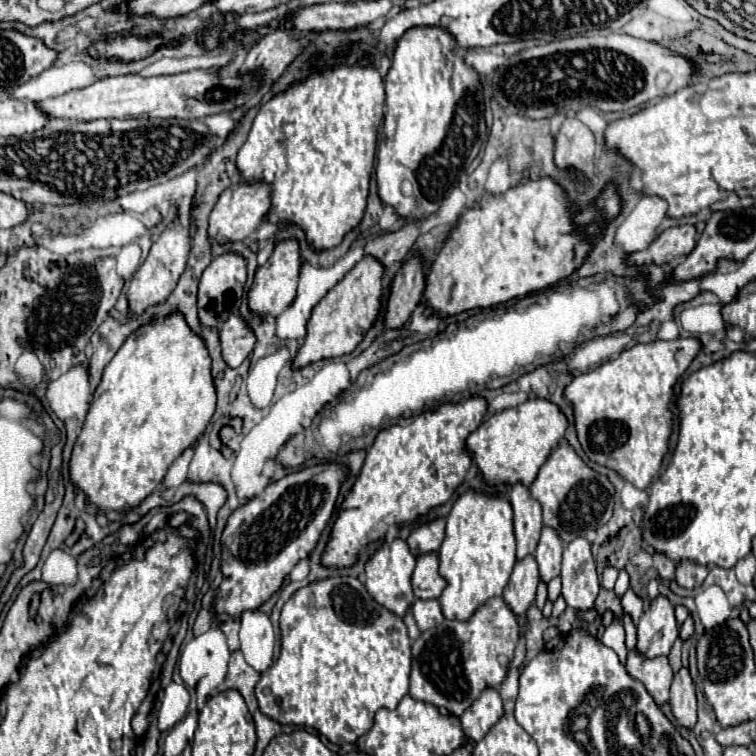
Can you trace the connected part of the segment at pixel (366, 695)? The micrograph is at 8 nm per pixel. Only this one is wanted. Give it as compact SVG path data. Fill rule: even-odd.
M337 575L293 593L281 611L281 655L255 687L259 709L279 723L307 725L335 745L353 745L365 735L381 707L393 709L409 693L411 639L401 617L379 605L357 577Z

